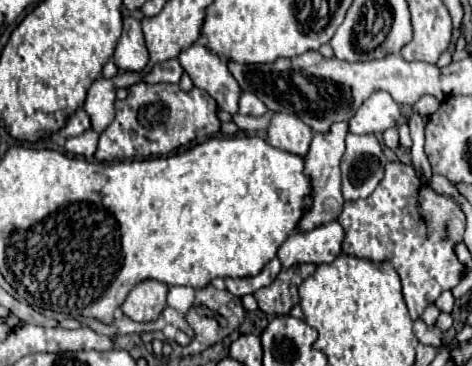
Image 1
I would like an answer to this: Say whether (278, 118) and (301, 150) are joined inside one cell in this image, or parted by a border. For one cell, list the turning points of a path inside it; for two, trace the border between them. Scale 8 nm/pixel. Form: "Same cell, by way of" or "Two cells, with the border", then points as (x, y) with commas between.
Same cell, by way of (294, 136), (297, 150)

